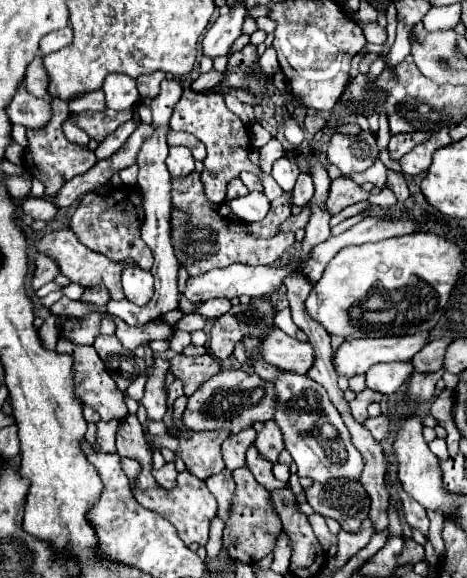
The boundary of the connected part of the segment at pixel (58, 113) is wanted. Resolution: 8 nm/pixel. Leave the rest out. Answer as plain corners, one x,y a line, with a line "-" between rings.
53,99
51,107
53,107
53,119
51,119
51,123
47,127
39,129
39,131
27,131
29,149
25,151
23,165
25,165
25,169
29,173
33,173
33,177
37,177
45,185
45,195
53,199
67,181
71,181
75,175
81,175
81,173
89,171
97,163
97,157
95,157
95,153
89,147
77,145
77,143
71,143
71,141
65,139
61,123
69,115
67,103
61,101
61,99

